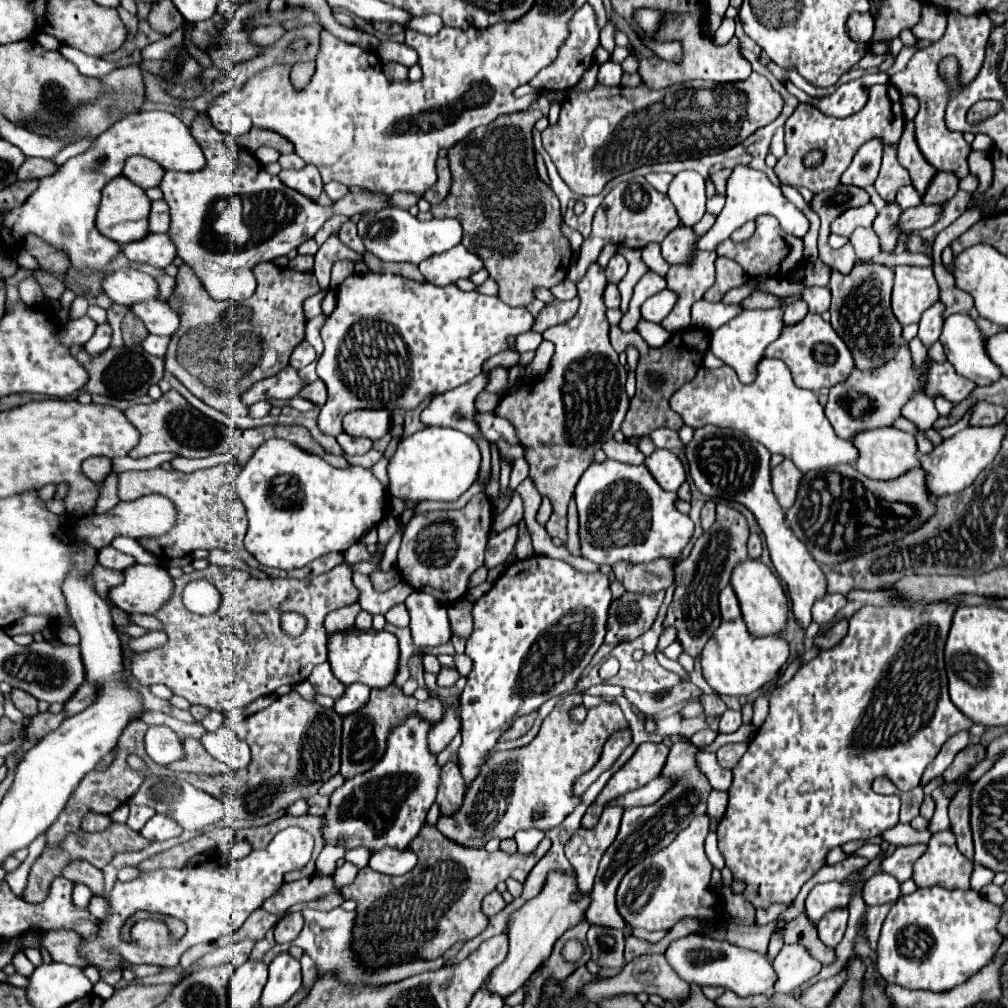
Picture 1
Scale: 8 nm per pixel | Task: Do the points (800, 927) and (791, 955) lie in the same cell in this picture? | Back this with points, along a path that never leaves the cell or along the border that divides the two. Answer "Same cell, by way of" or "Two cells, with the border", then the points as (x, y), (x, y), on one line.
Two cells, with the border (785, 945), (803, 946), (815, 959), (818, 959), (823, 965)

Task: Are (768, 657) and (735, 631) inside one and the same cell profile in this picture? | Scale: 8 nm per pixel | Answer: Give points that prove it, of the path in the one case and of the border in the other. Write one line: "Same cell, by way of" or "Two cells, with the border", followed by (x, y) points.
Same cell, by way of (751, 648)

